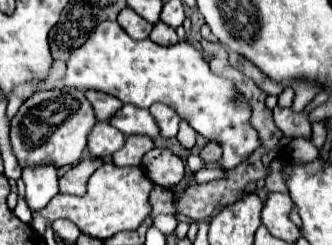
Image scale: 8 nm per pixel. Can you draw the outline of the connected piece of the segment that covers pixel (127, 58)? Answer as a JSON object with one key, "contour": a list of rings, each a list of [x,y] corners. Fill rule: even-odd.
{"contour":[[[101,22],[91,38],[71,52],[65,84],[83,92],[105,92],[137,108],[149,108],[155,102],[175,108],[195,132],[223,146],[223,158],[219,162],[223,168],[237,166],[259,146],[257,132],[249,124],[251,112],[247,102],[241,100],[231,80],[211,74],[201,52],[187,42],[173,46],[159,46],[151,40],[135,42],[117,22]]]}

